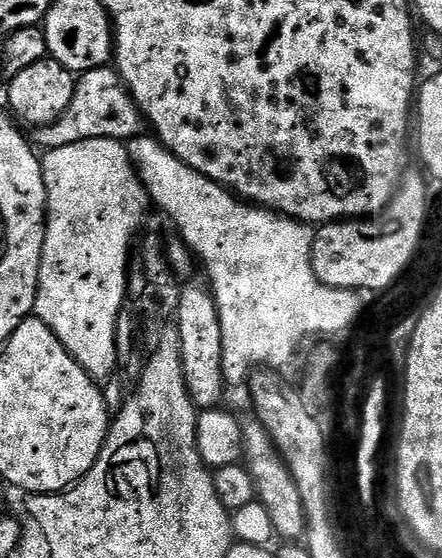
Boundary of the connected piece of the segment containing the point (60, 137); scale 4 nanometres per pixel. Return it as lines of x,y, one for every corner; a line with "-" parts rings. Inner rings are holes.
112,66
96,67
84,72
77,79
77,88
71,97
71,105
54,123
36,128
31,135
38,148
50,151
63,145
75,145
92,139
119,139
128,141
142,134
143,116
125,82

